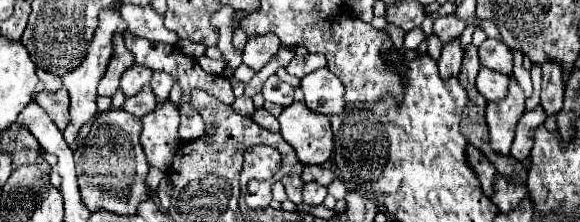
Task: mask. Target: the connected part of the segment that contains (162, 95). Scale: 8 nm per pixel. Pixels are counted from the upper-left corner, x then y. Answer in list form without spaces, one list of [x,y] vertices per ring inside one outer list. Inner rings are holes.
[[[153,72],[153,80],[151,80],[151,88],[153,94],[157,98],[157,102],[165,102],[169,98],[169,90],[171,90],[171,76],[163,74],[163,72]]]

